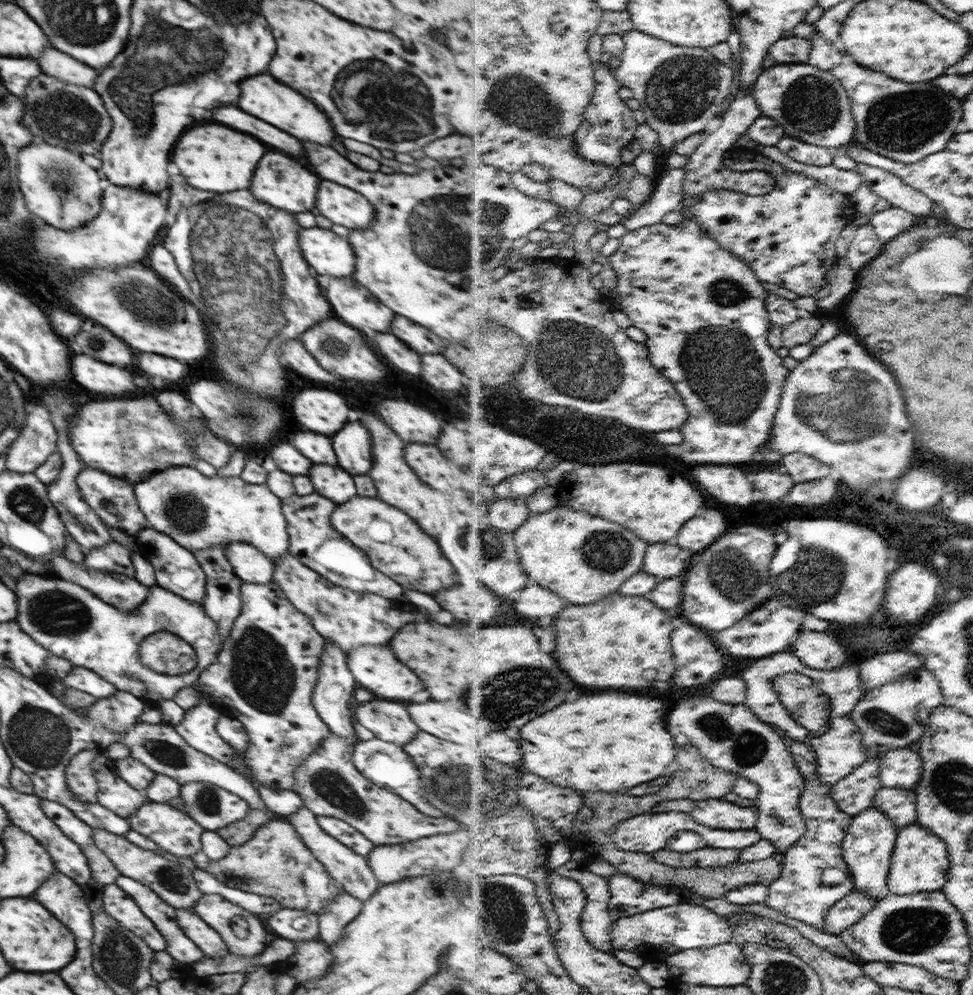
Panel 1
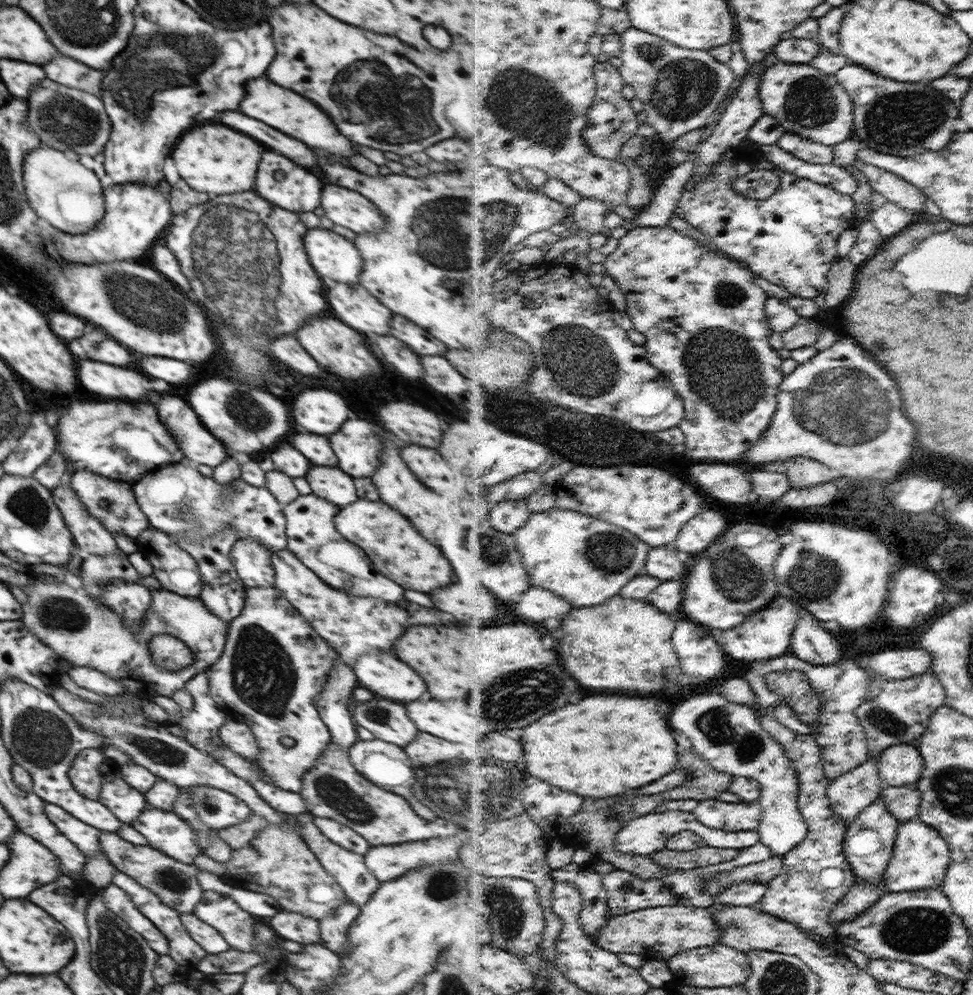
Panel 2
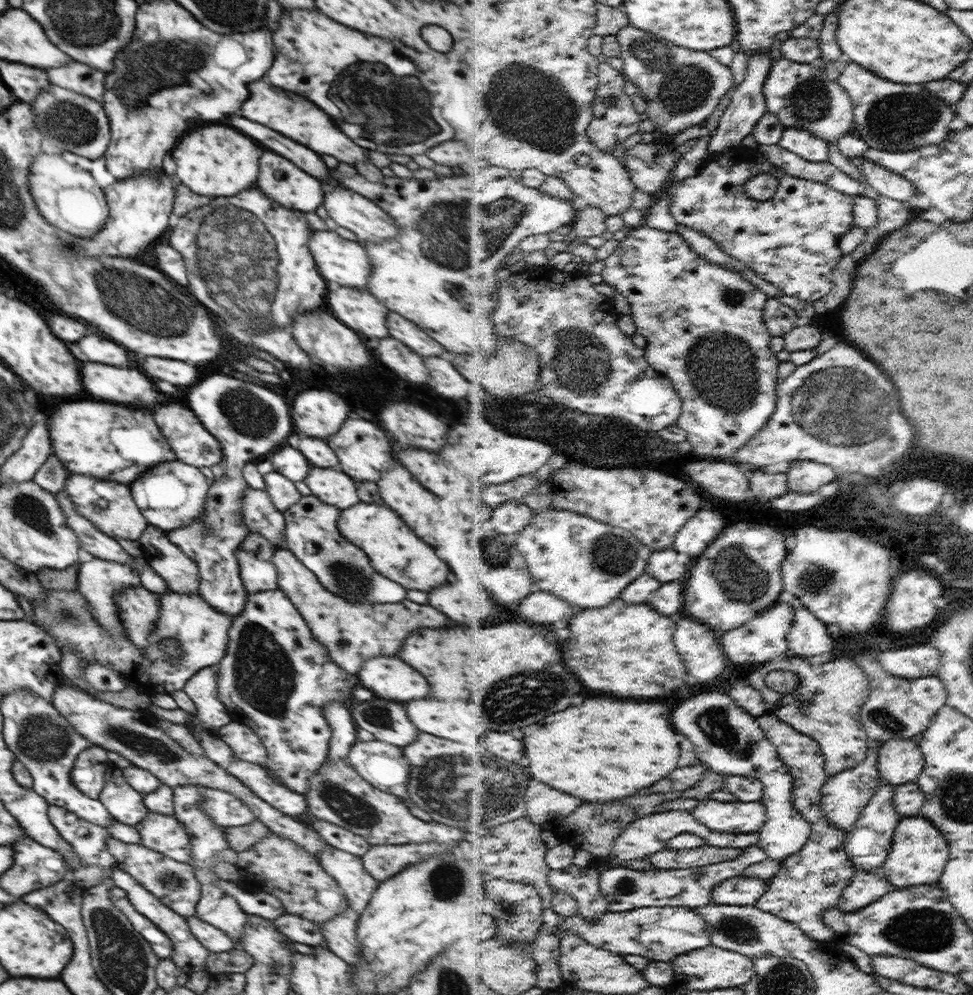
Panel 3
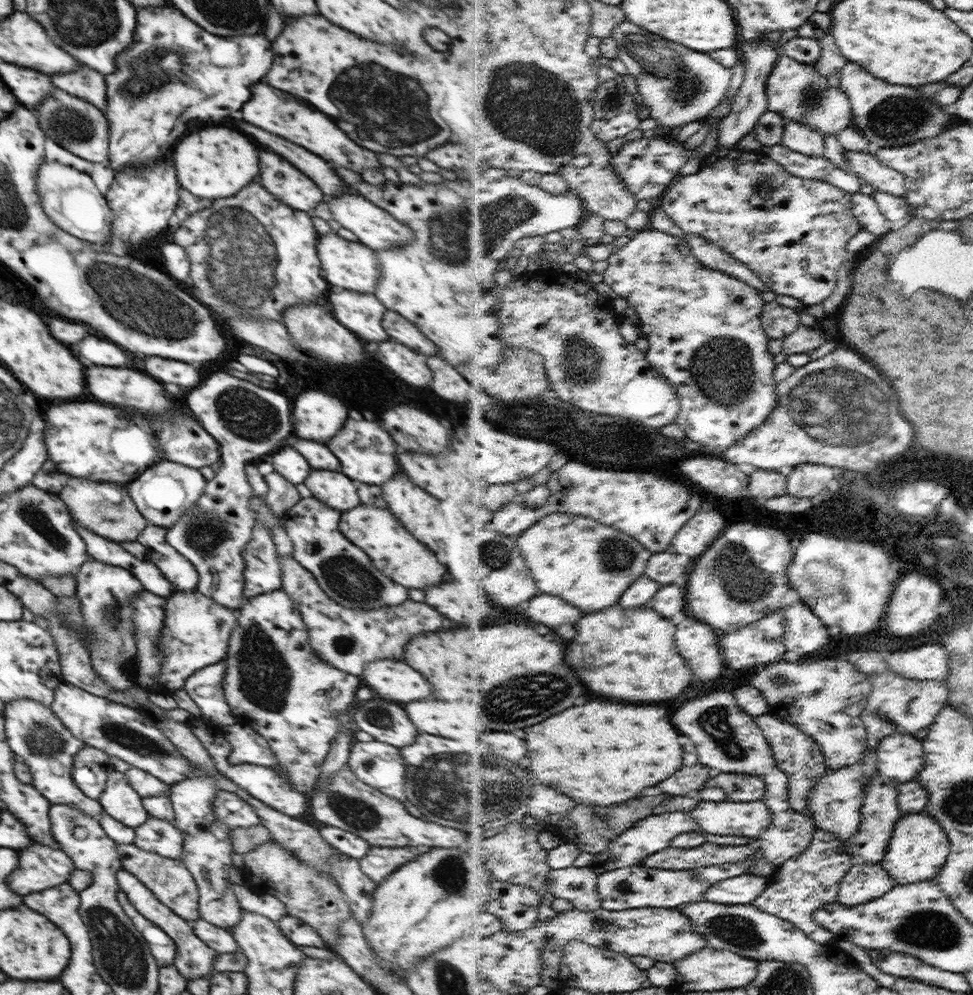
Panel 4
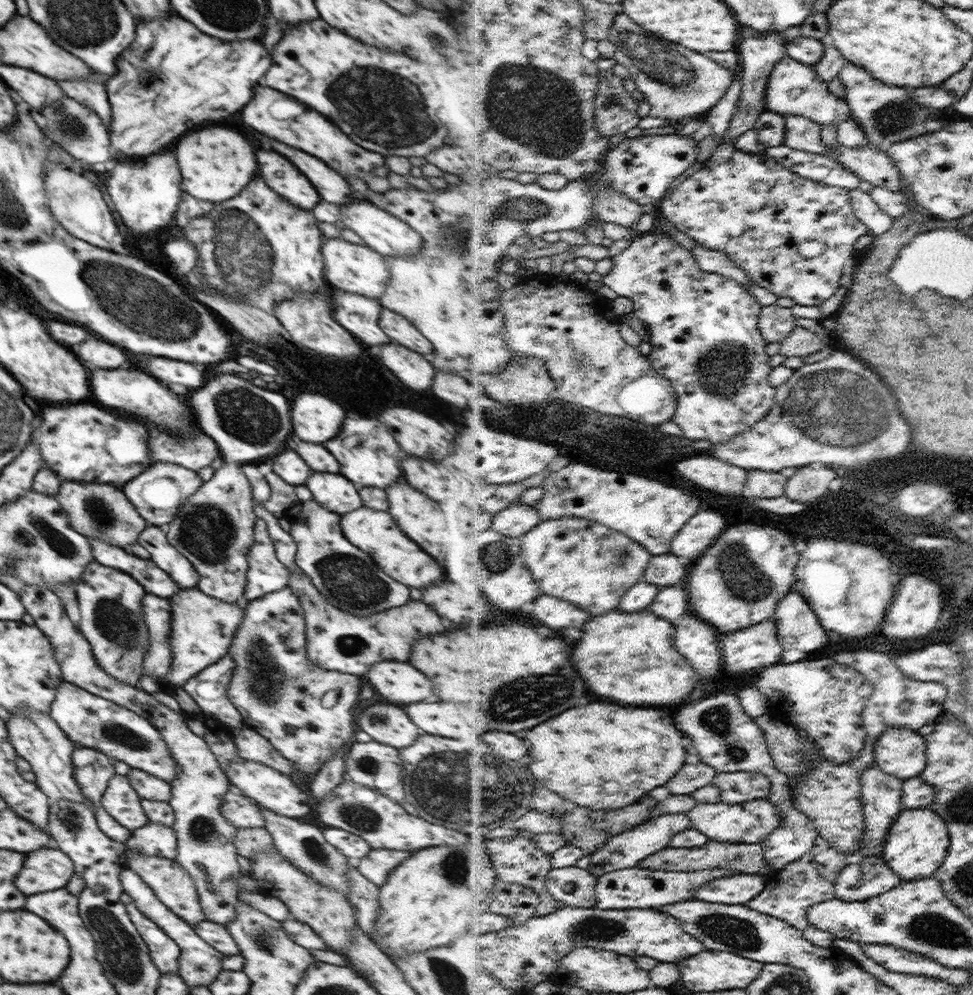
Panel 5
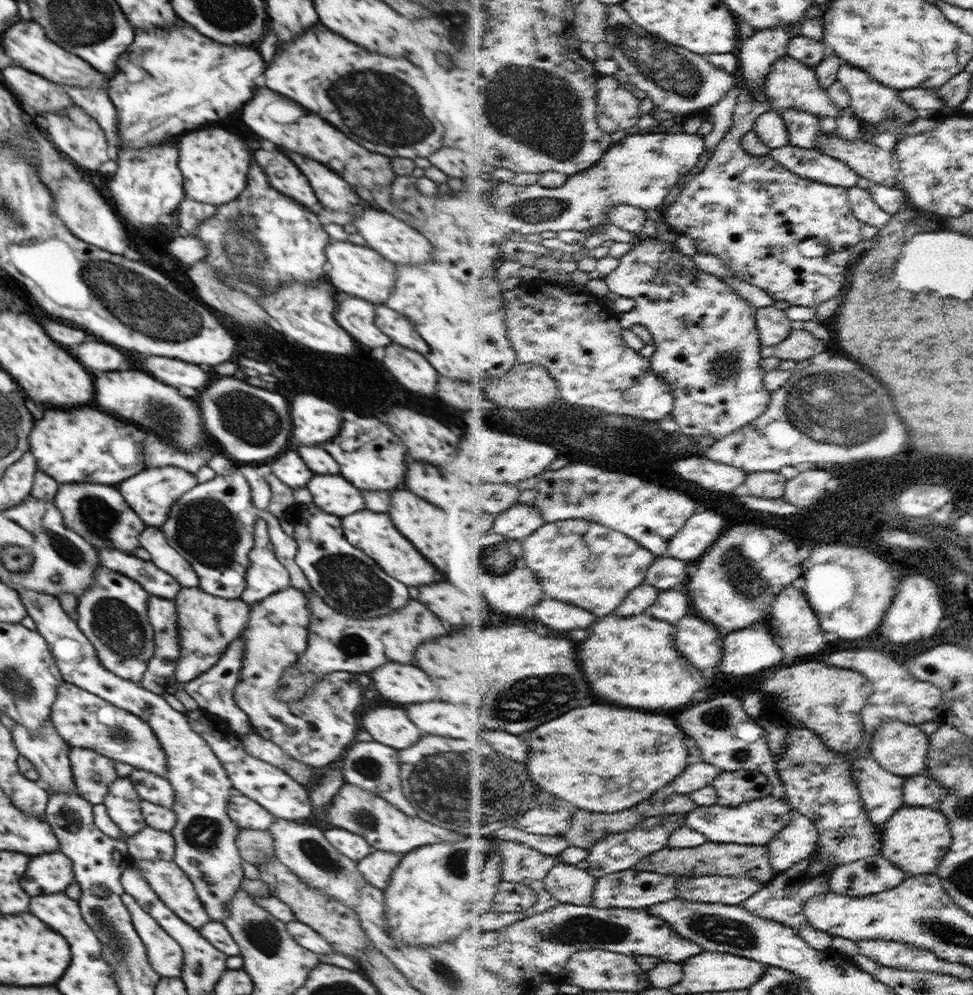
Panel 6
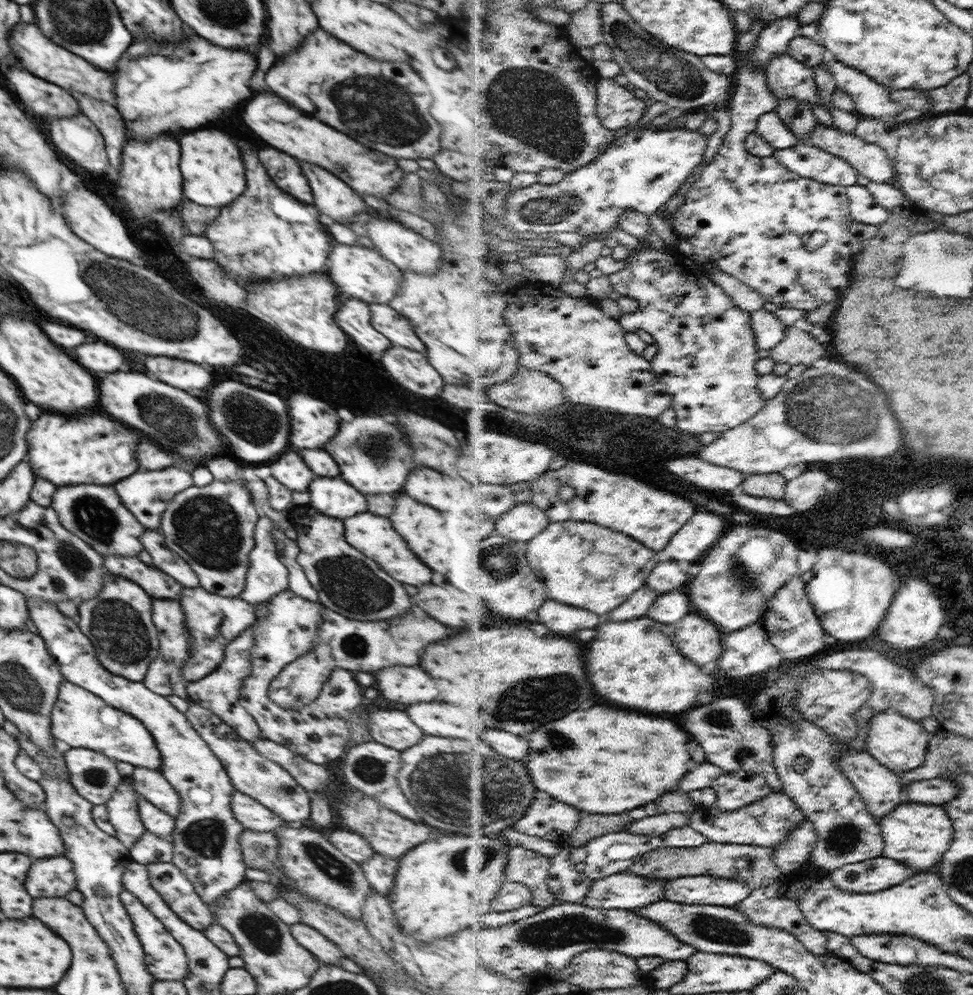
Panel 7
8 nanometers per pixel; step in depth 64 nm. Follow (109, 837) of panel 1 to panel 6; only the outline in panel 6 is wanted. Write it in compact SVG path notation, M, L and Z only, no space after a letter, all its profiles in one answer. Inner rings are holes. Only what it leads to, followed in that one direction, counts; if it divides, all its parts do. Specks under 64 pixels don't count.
M133 860L164 905L194 929L212 920L198 899L189 876L172 860Z

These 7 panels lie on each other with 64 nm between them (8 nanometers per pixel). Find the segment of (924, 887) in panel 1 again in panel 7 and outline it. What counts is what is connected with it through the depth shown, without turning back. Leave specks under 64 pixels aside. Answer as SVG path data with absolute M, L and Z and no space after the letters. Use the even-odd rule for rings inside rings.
M906 799L894 812L880 821L885 832L885 855L902 861L918 873L937 867L954 836L952 819L943 805L934 806Z

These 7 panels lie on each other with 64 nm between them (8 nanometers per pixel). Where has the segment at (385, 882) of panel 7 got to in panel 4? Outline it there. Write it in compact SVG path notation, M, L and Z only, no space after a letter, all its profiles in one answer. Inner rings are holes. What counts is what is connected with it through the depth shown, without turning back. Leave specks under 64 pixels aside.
M429 846L371 847L366 856L359 859L359 865L369 879L380 885L403 864L418 858L430 849Z

